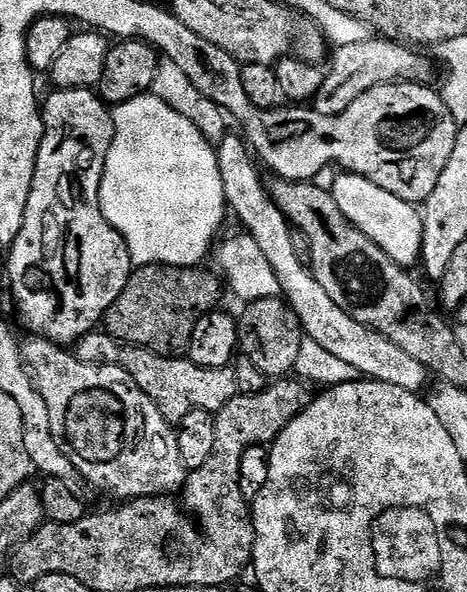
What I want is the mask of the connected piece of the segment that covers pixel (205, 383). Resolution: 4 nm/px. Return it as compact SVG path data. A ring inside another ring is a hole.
M93 333L84 336L75 344L74 354L84 363L102 363L110 367L121 367L136 384L154 401L154 405L169 423L179 424L186 413L211 411L219 413L238 394L236 373L231 366L199 367L187 357L157 355L147 347L125 345L107 333Z

